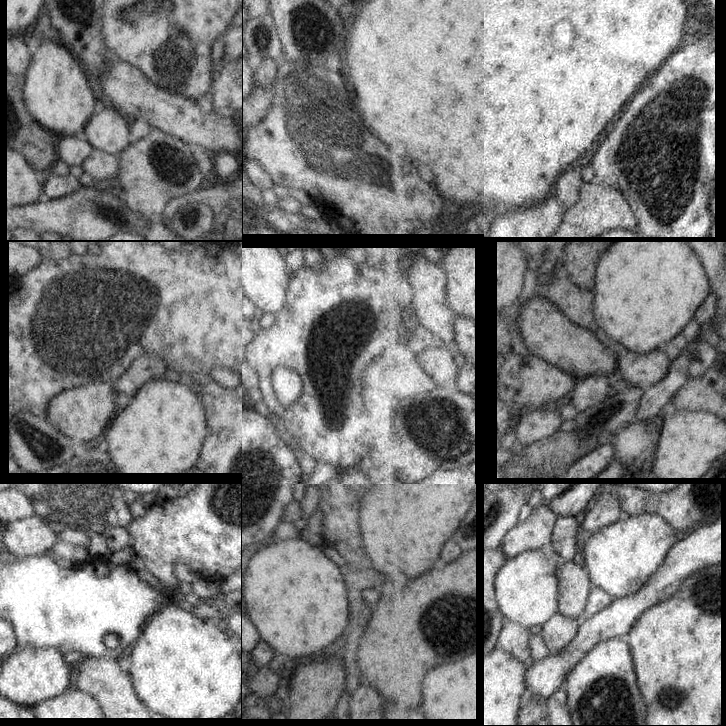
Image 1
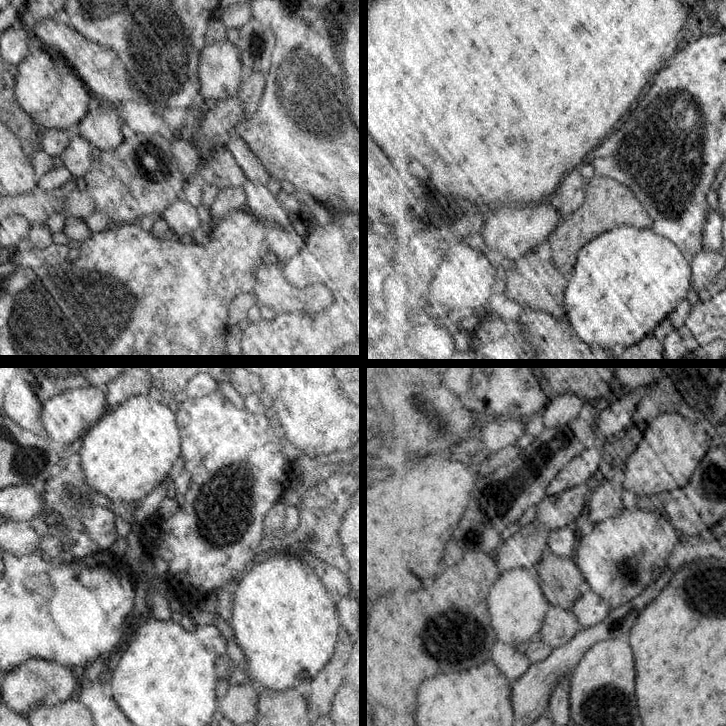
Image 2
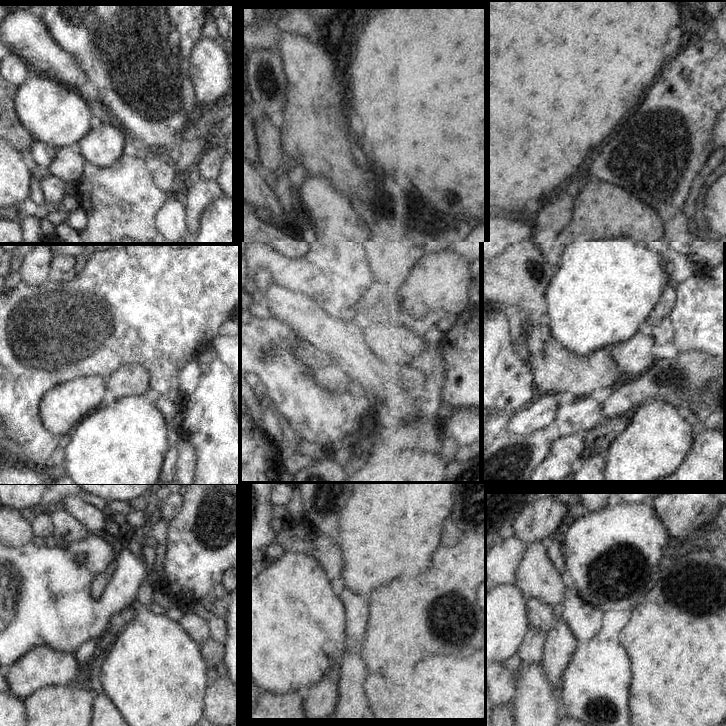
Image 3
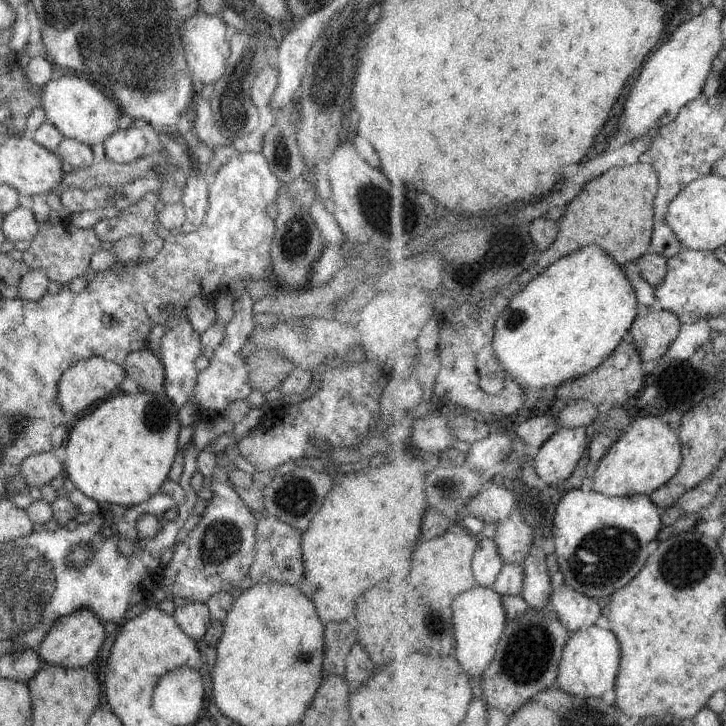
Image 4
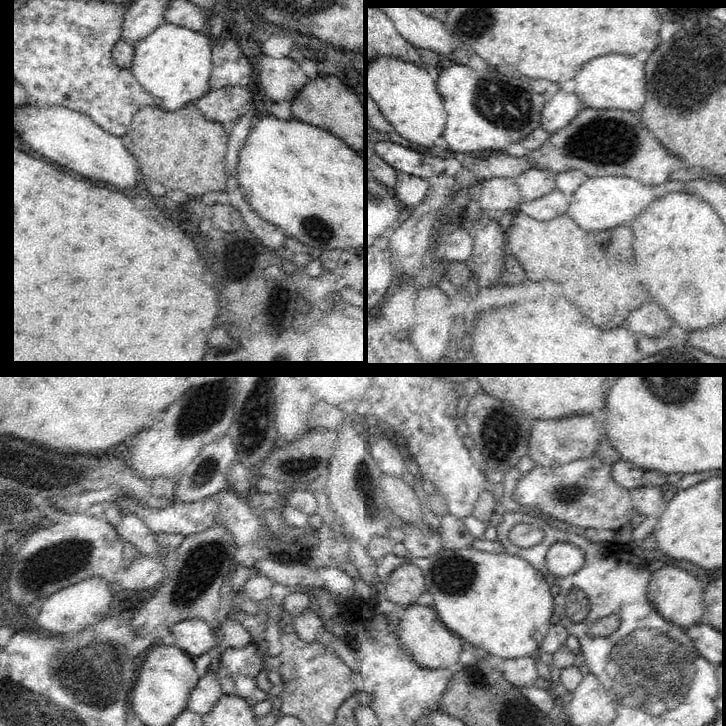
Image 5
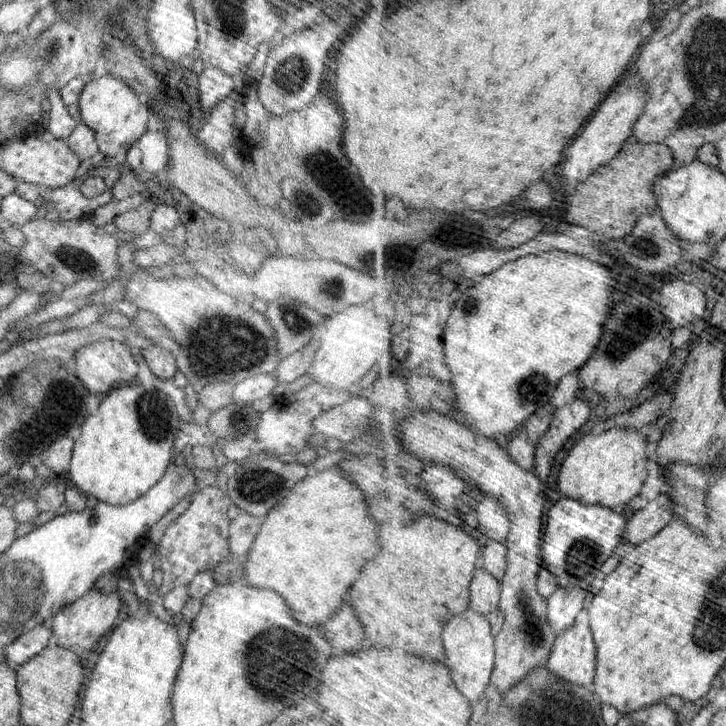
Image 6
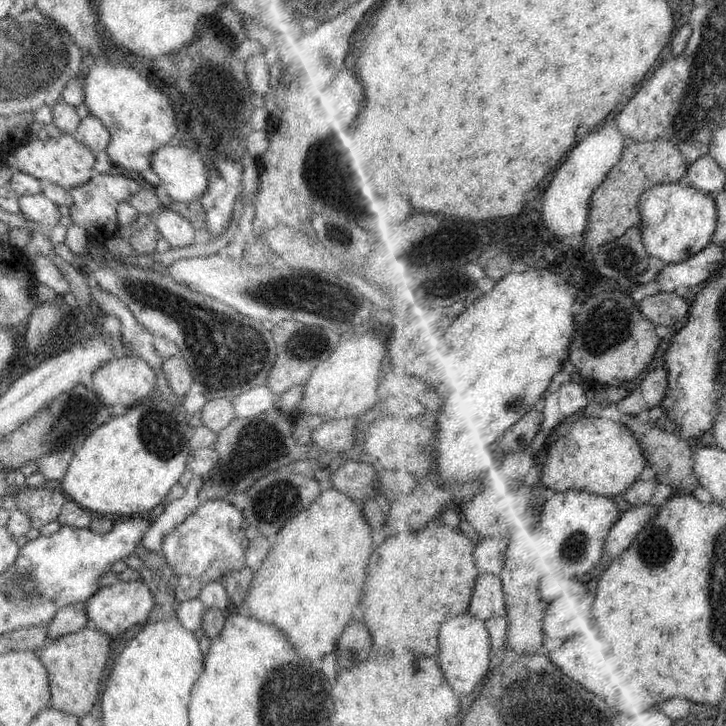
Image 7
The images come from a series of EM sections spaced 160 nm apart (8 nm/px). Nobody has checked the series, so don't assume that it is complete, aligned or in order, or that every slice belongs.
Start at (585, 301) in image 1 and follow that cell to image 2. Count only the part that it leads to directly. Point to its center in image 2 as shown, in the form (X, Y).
(535, 283)

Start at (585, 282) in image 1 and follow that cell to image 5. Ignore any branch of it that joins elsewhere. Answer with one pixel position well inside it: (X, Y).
(182, 148)

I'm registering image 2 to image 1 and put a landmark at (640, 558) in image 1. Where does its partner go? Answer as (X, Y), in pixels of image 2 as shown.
(650, 564)

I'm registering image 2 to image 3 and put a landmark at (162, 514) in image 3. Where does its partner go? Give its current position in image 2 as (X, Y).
(164, 518)

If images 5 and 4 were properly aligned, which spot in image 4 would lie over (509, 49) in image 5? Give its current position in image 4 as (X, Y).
(647, 576)

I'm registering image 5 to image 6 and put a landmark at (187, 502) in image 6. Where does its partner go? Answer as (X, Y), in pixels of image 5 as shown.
(535, 520)

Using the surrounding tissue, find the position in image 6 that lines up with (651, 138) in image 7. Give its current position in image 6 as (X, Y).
(643, 130)

